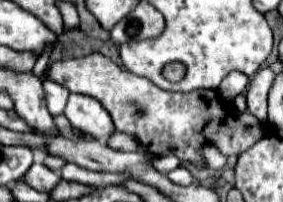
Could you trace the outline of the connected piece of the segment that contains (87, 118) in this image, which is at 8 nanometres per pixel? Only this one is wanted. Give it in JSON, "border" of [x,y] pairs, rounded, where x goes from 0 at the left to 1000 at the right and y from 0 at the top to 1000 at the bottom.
{"border":[[[279,460],[244,470],[237,530],[230,530],[230,579],[251,599],[251,619],[265,639],[279,639],[314,688],[378,698],[378,678],[392,678],[406,658],[406,619],[392,599],[385,559],[371,559],[371,540],[357,540],[350,500],[329,500],[322,480],[300,480]]]}

